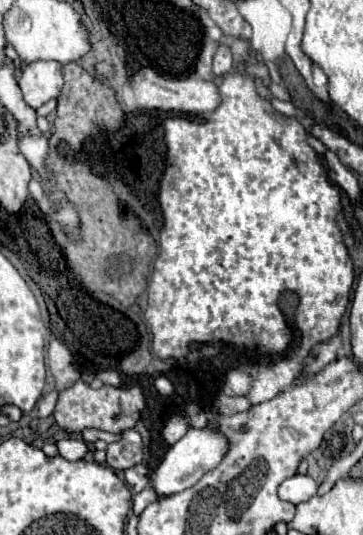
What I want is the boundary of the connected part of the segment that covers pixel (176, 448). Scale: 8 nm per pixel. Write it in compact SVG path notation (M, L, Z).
M188 429L188 433L168 449L168 453L164 455L164 459L160 461L160 465L152 471L150 475L150 487L154 489L154 493L158 497L170 497L176 493L182 493L186 489L190 489L192 485L198 483L198 479L208 473L210 469L214 469L222 457L228 451L228 441L224 439L224 435L216 429Z

